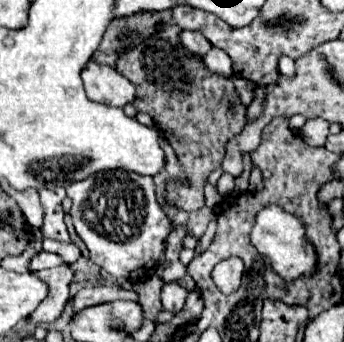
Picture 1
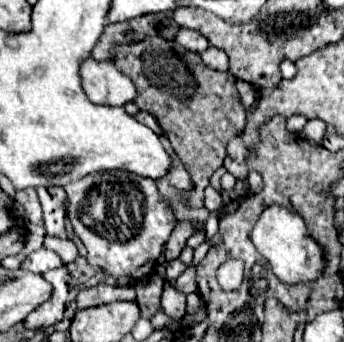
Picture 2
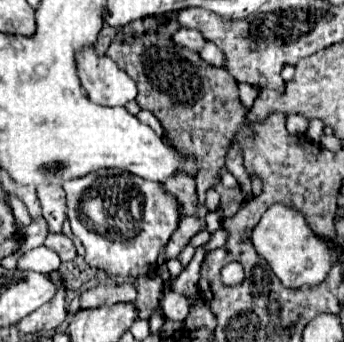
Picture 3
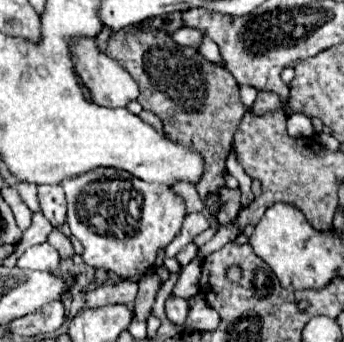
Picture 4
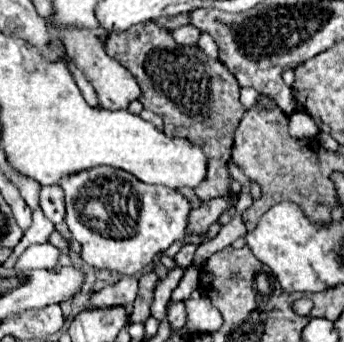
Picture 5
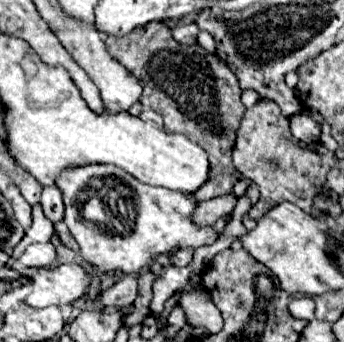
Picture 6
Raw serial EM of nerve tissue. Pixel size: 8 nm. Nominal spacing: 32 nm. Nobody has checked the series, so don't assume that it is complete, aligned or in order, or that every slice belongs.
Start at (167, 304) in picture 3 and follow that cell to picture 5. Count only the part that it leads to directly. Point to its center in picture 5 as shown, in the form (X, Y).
(176, 311)

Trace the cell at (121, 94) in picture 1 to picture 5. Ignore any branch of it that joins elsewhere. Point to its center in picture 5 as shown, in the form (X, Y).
(115, 89)

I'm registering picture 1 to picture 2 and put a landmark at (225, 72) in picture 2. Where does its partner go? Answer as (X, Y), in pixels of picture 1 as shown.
(225, 72)

